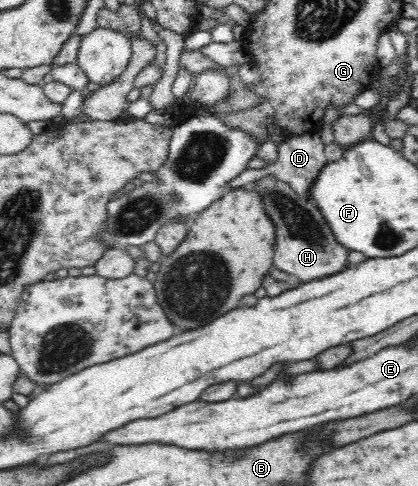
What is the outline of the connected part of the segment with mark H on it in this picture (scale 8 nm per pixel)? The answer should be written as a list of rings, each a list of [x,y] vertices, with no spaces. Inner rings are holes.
[[[271,174],[252,182],[250,191],[258,193],[264,211],[275,227],[277,244],[273,266],[305,283],[342,271],[352,259],[353,253],[336,241],[330,226],[308,195],[298,194],[287,182],[282,182]]]

